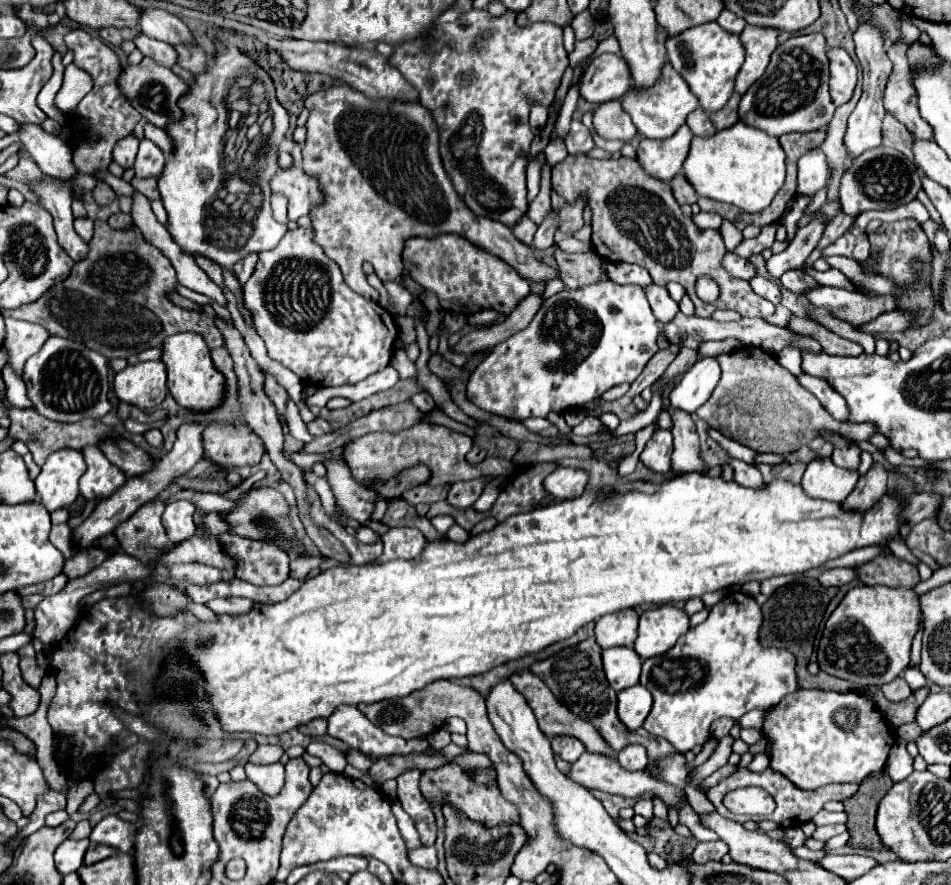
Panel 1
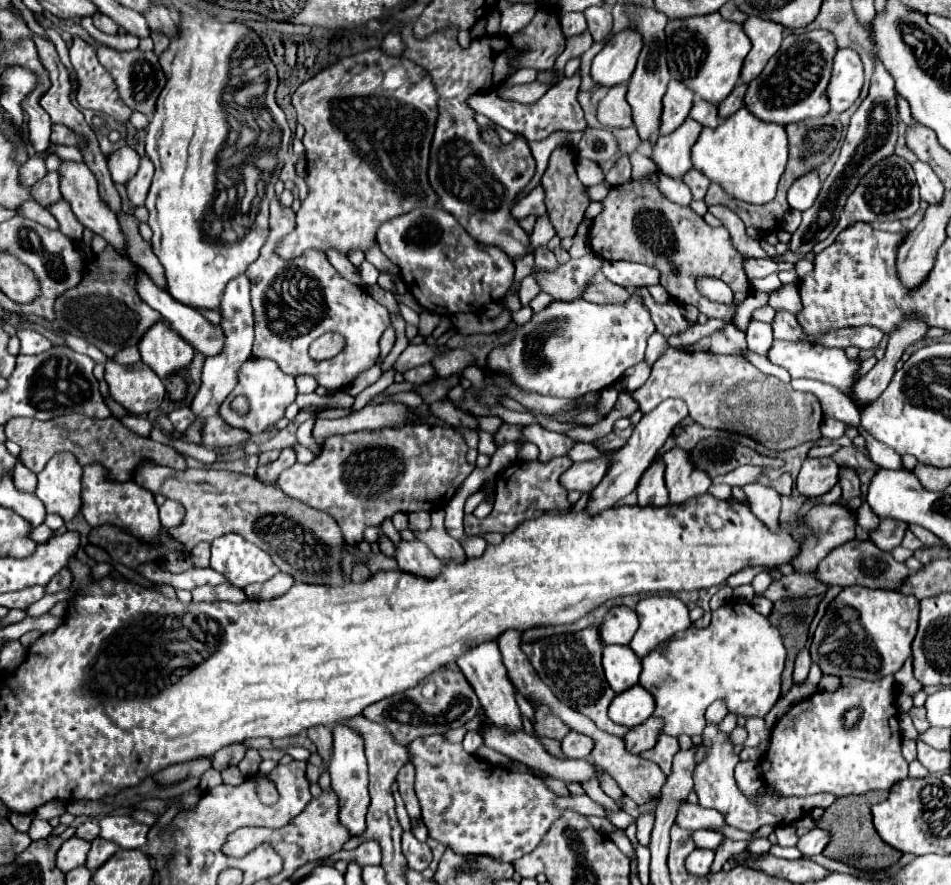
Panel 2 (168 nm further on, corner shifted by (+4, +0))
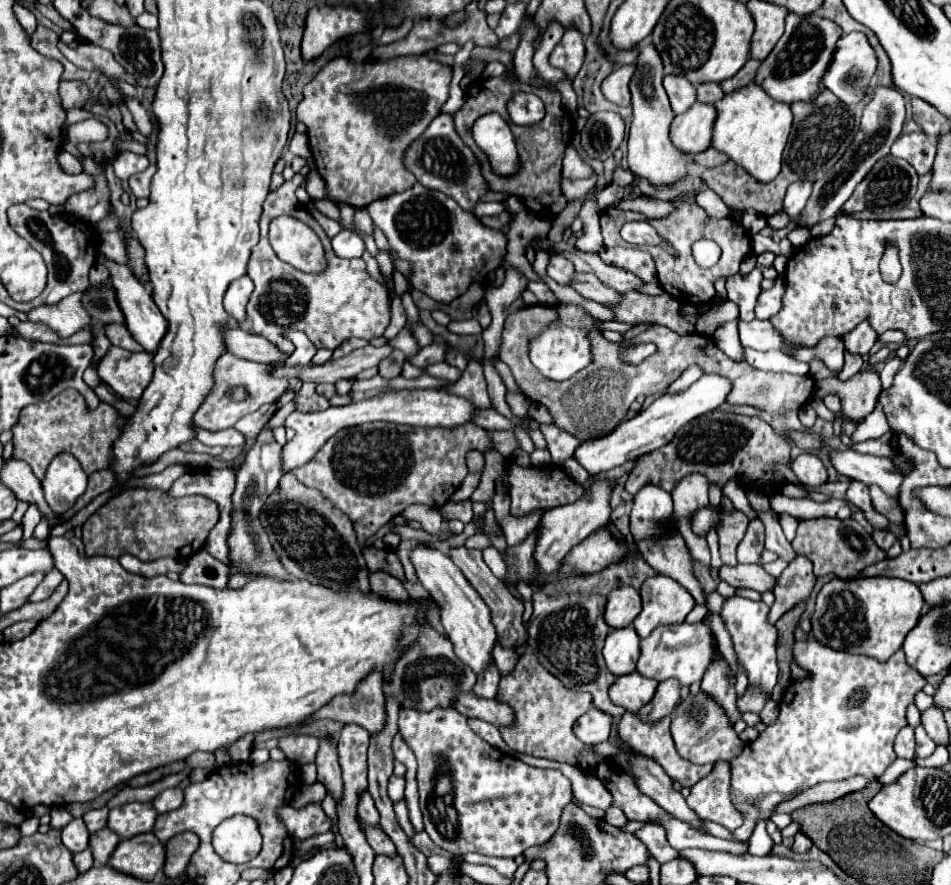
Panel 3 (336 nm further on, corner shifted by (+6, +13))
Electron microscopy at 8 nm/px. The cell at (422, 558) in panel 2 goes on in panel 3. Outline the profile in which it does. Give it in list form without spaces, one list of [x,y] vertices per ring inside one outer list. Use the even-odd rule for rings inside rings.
[[[420,544],[416,550],[410,552],[410,560],[416,568],[418,580],[430,592],[430,596],[434,598],[434,602],[440,608],[442,626],[454,644],[454,652],[458,654],[458,658],[464,664],[468,664],[476,674],[480,674],[492,660],[490,652],[496,642],[496,628],[490,622],[488,606],[484,604],[480,594],[474,590],[474,586],[470,586],[470,582],[466,582],[466,578],[460,574],[460,570],[454,566],[454,562],[450,562],[450,558],[444,556],[442,552]]]

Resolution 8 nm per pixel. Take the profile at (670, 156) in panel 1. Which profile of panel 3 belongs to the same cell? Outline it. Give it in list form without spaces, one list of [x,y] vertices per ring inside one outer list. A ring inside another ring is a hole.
[[[696,102],[688,112],[678,114],[672,122],[670,138],[672,142],[688,152],[698,154],[712,146],[712,128],[714,128],[714,104]]]

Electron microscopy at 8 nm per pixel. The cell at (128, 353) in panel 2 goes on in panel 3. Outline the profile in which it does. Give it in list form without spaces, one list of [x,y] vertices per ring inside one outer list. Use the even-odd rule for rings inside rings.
[[[110,324],[106,326],[106,336],[108,340],[114,344],[114,346],[120,346],[124,350],[130,350],[130,352],[142,352],[144,348],[130,336],[128,328],[124,324]]]

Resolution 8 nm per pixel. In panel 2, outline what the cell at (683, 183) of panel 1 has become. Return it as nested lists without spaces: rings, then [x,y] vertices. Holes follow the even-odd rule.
[[[690,169],[690,171],[682,177],[682,181],[690,187],[690,191],[692,191],[692,197],[694,197],[694,199],[704,199],[704,195],[706,195],[706,189],[708,189],[710,181],[708,181],[700,171]]]

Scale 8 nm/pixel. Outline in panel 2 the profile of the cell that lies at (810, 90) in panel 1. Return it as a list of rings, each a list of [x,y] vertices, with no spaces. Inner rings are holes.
[[[814,29],[802,33],[790,33],[784,37],[778,53],[768,61],[764,71],[748,83],[744,107],[758,115],[766,123],[798,123],[808,117],[824,117],[828,109],[826,85],[832,71],[832,57],[836,53],[836,41],[830,31]]]

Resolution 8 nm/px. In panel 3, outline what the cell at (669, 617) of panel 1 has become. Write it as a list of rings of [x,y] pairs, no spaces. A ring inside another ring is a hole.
[[[656,574],[648,578],[642,588],[642,612],[632,622],[640,638],[662,624],[682,624],[686,614],[694,608],[694,598],[676,580]]]

